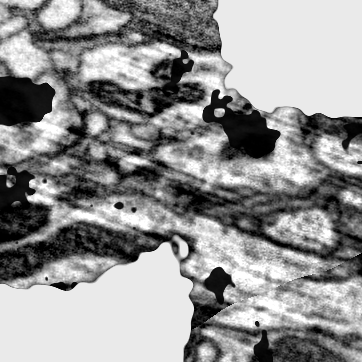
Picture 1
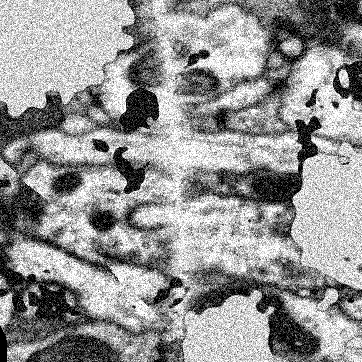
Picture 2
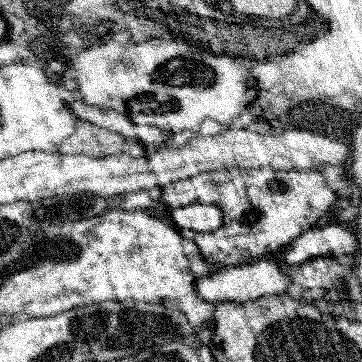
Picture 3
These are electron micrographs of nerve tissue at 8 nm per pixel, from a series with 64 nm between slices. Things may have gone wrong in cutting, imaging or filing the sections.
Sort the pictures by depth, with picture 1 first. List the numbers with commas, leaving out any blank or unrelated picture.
1, 3, 2

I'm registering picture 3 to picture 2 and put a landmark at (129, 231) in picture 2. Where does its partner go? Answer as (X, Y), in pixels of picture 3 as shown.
(219, 234)

